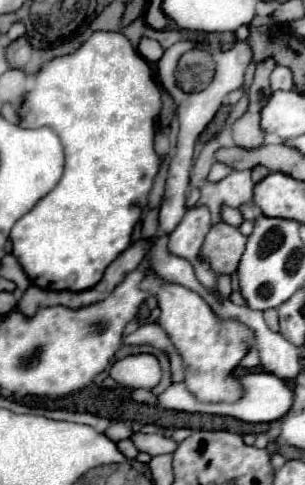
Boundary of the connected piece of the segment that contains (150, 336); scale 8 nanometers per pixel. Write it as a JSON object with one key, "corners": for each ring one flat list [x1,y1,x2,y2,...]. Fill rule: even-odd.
{"corners":[[143,324,139,330,125,336,123,342,125,344,153,344,155,348,159,348,167,354,171,354,171,350,173,350,171,342,167,342,167,336,159,324]]}

